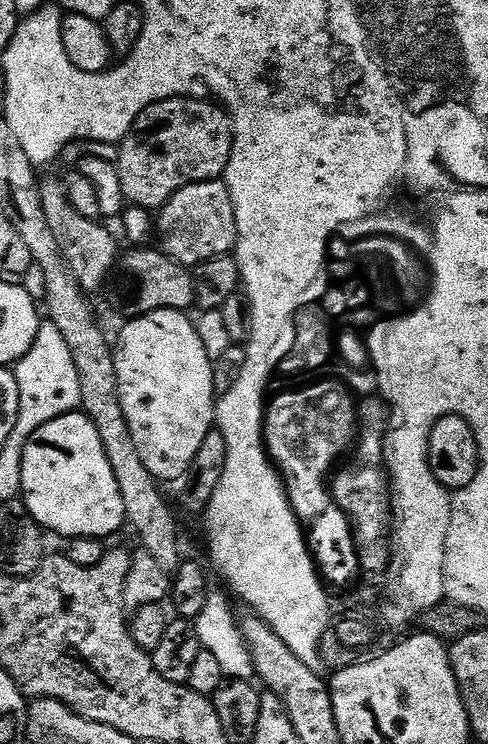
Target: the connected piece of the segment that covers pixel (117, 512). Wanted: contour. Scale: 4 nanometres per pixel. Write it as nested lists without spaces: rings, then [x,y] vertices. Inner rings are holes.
[[[83,411],[67,412],[58,418],[54,418],[50,422],[46,422],[46,426],[42,426],[30,438],[30,442],[24,447],[22,460],[22,486],[24,487],[22,499],[24,505],[30,510],[32,517],[40,523],[40,527],[49,533],[57,532],[63,538],[71,538],[73,536],[98,536],[101,538],[109,538],[120,527],[126,524],[126,506],[122,502],[122,490],[118,488],[118,478],[114,476],[114,466],[110,462],[110,458],[106,454],[106,450],[102,446],[102,438],[98,434],[98,430],[94,426],[94,422],[90,422],[90,418],[84,415]]]

